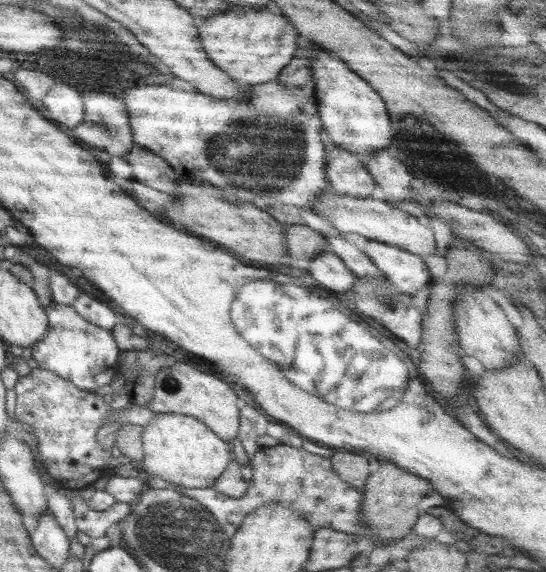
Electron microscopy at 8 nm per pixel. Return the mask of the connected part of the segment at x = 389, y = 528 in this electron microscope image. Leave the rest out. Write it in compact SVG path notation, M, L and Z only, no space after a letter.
M380 462L378 470L370 473L362 492L361 520L375 542L392 542L410 535L420 514L417 507L431 490L427 480L419 479L391 462Z

